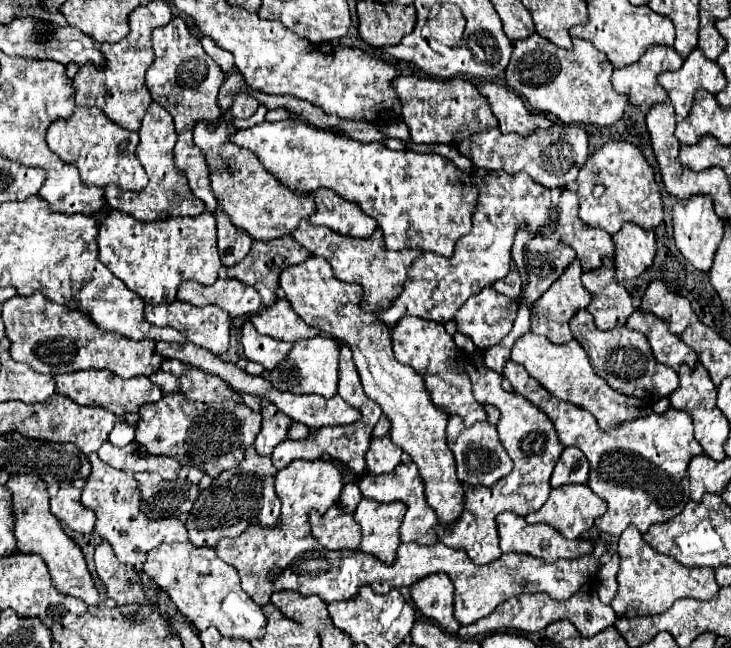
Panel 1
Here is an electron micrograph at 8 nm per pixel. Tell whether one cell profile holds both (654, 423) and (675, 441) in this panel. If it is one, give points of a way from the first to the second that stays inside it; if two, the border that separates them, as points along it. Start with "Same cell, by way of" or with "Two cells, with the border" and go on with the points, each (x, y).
Same cell, by way of (662, 435)

